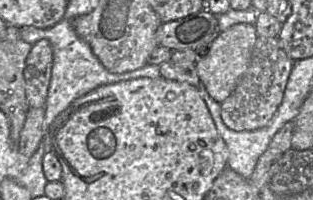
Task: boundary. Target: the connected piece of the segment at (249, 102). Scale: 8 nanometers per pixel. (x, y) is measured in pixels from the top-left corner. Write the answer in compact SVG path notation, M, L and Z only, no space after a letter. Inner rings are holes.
M258 37L250 65L232 94L221 104L225 125L233 131L254 131L265 127L272 120L283 100L294 60L285 52L277 37Z

